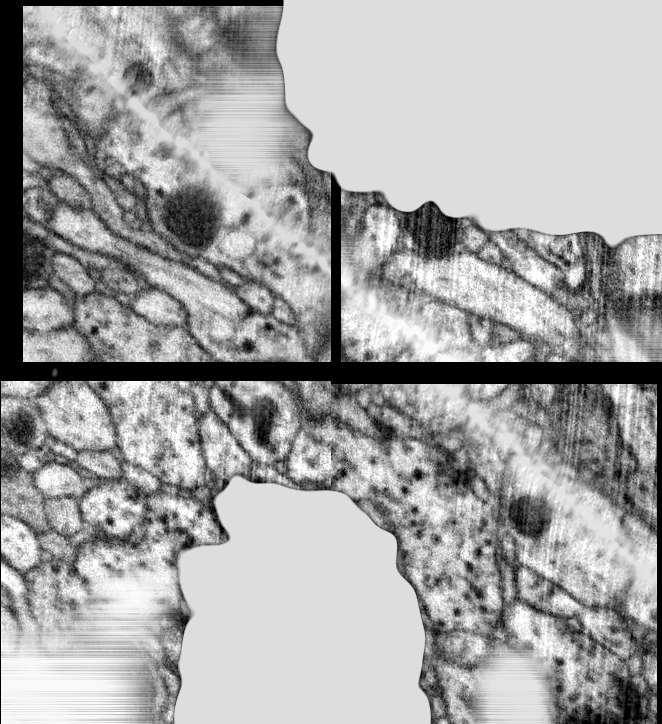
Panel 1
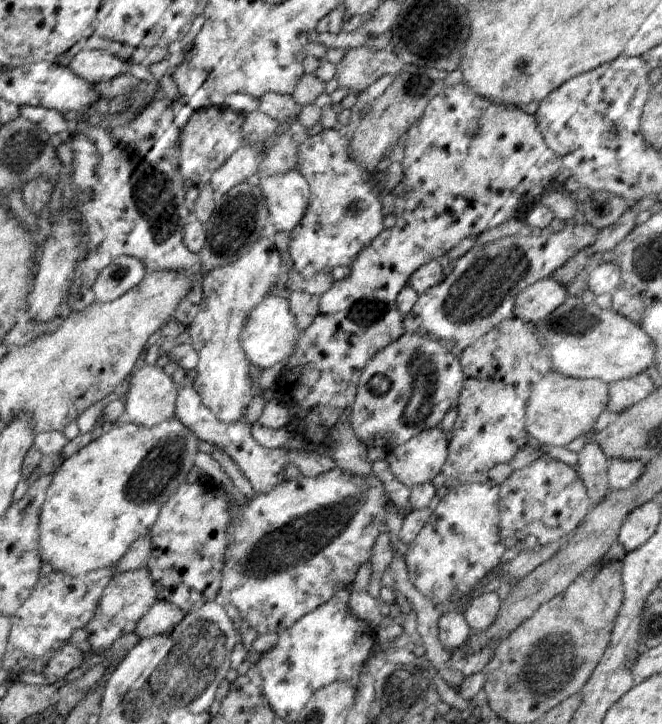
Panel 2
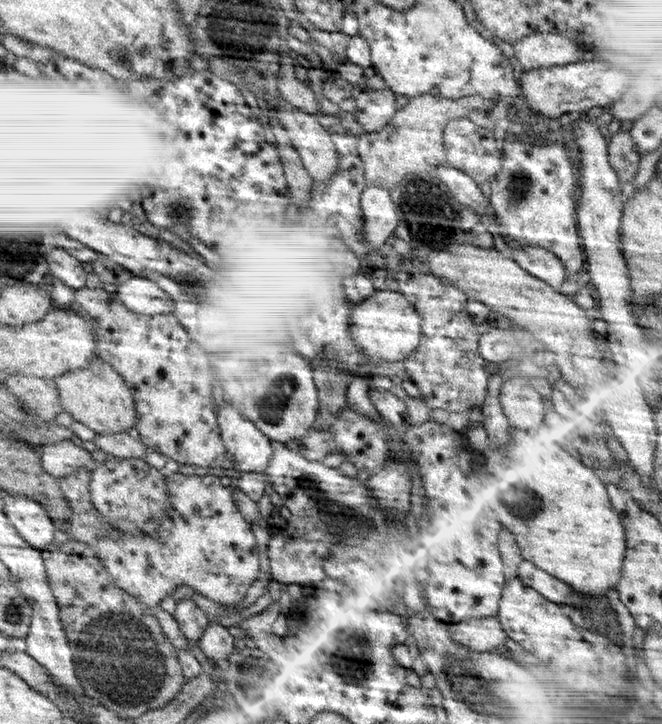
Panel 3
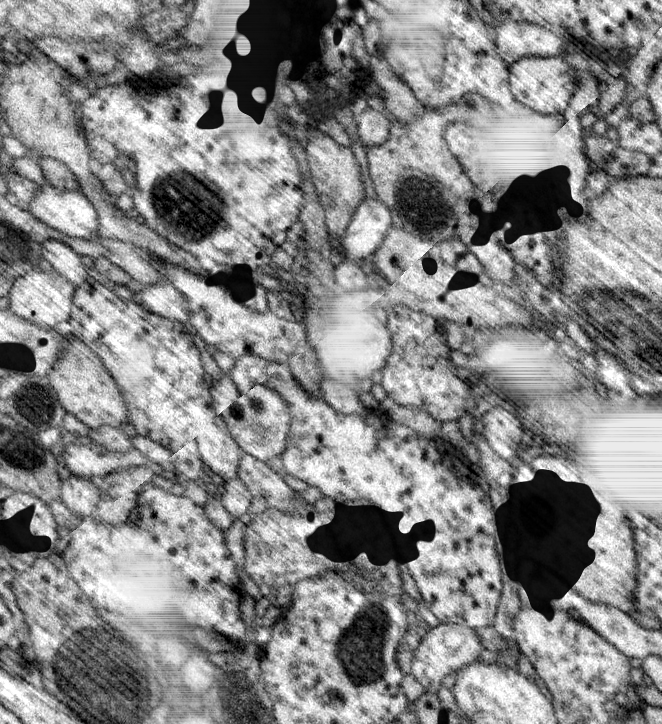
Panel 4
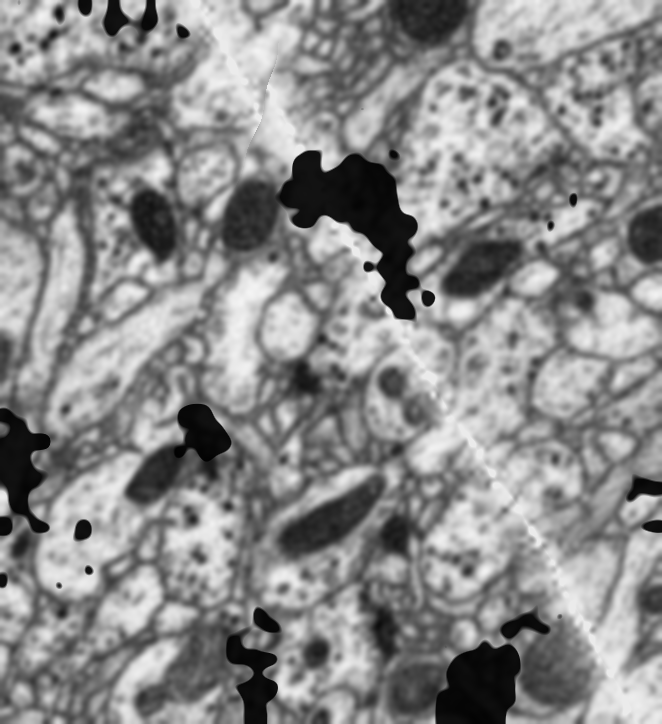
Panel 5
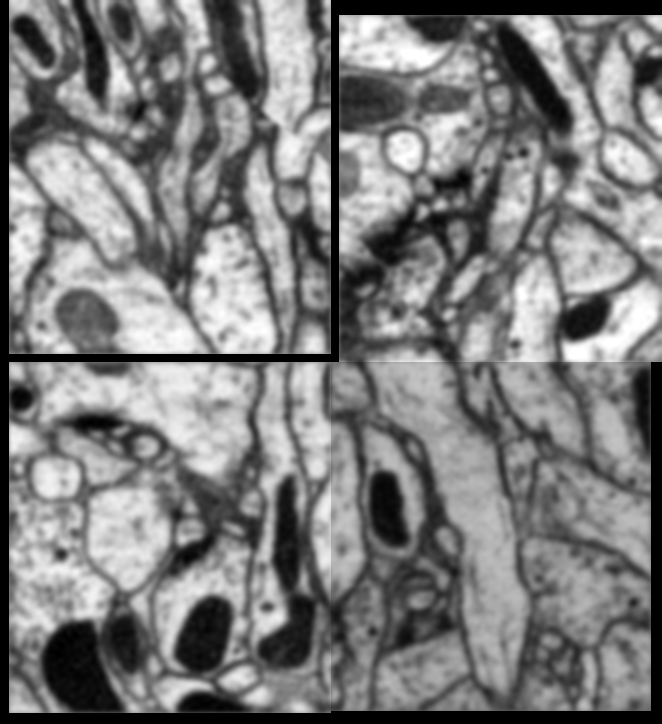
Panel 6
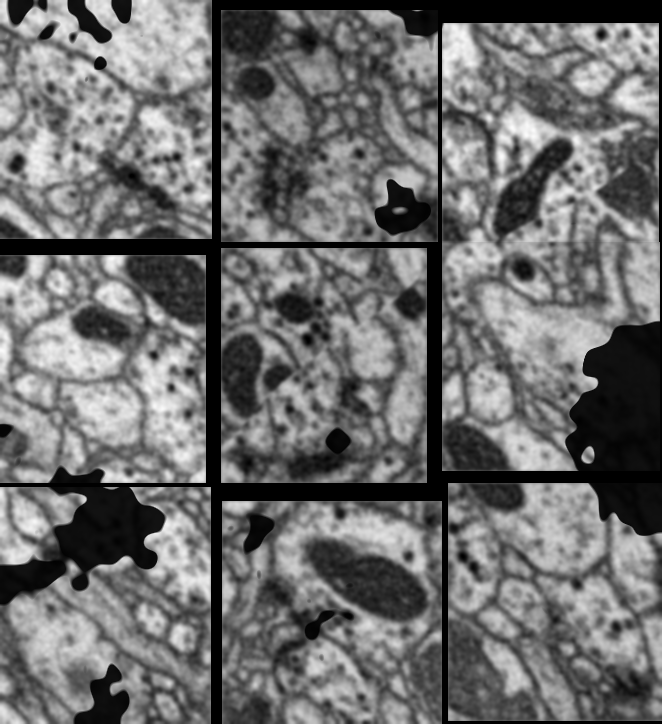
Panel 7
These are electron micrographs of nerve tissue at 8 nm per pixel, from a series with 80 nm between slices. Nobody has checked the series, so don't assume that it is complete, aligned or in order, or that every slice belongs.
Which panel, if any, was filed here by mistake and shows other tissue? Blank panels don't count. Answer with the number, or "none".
6

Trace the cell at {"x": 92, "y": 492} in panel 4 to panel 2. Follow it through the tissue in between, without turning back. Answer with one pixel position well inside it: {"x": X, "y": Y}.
{"x": 594, "y": 464}

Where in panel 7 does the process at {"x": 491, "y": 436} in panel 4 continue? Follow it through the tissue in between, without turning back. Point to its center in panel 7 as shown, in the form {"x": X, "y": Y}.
{"x": 489, "y": 387}

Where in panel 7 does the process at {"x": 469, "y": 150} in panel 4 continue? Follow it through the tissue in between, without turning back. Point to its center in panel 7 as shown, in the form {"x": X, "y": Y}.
{"x": 461, "y": 142}

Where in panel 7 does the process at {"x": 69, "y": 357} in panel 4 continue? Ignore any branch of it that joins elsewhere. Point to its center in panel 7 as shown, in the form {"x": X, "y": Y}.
{"x": 109, "y": 412}

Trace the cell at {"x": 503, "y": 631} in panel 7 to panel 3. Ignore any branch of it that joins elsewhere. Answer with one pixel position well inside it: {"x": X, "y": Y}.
{"x": 483, "y": 635}

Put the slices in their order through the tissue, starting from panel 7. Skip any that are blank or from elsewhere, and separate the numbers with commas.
7, 2, 5, 3, 1, 4

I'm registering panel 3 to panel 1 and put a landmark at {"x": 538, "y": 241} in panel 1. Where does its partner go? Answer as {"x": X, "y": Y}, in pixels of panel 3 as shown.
{"x": 532, "y": 230}

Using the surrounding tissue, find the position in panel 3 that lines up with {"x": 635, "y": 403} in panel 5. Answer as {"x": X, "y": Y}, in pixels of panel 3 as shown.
{"x": 35, "y": 420}

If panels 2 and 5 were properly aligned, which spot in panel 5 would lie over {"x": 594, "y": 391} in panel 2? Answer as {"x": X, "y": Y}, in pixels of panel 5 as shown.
{"x": 594, "y": 367}

